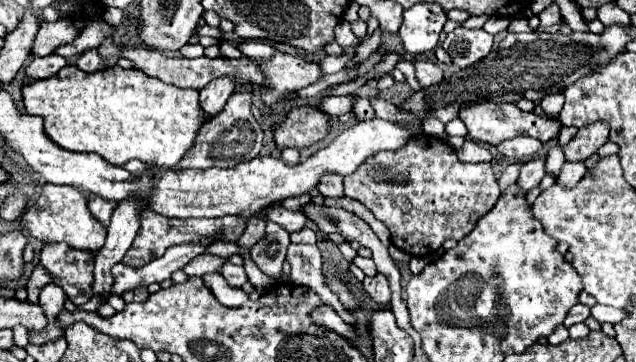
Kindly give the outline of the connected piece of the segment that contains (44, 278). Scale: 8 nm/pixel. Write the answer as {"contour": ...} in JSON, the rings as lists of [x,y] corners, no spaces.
{"contour":[[[37,264],[35,266],[35,270],[33,270],[33,276],[29,278],[29,284],[27,284],[27,300],[29,302],[35,302],[37,300],[37,294],[41,292],[41,288],[45,286],[45,284],[49,284],[49,282],[53,282],[51,280],[51,274],[41,266],[41,264]]]}

